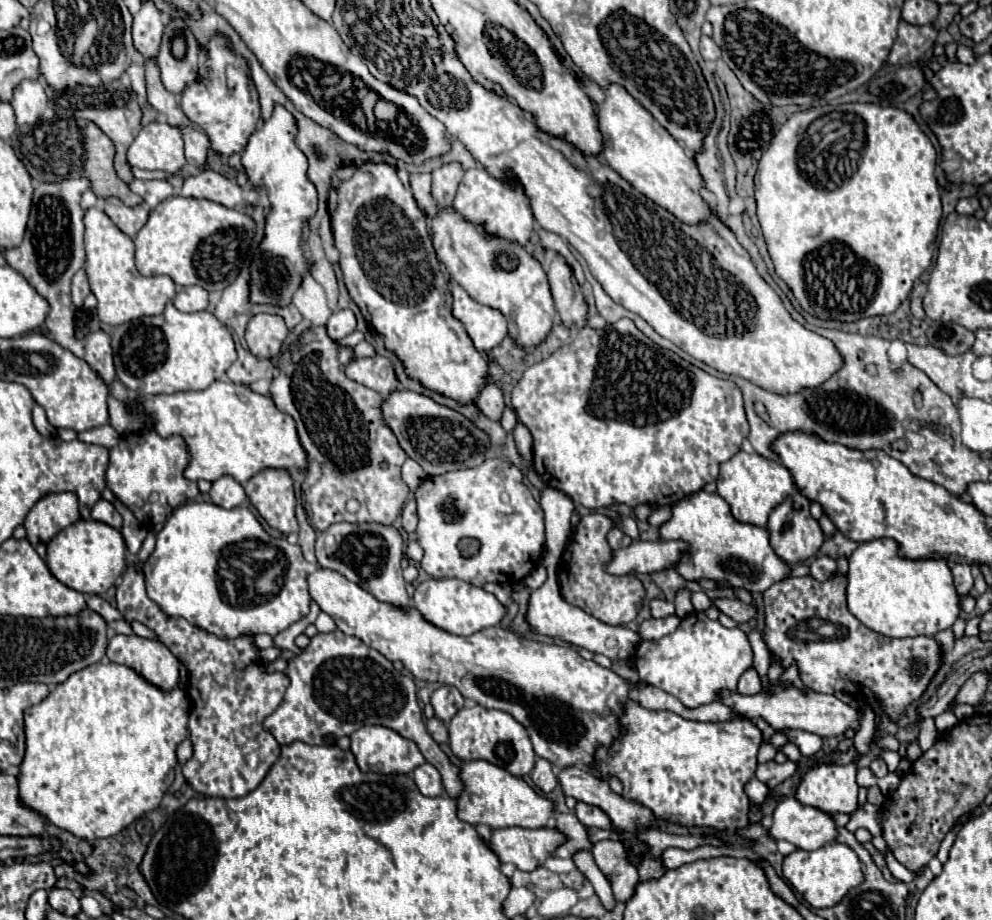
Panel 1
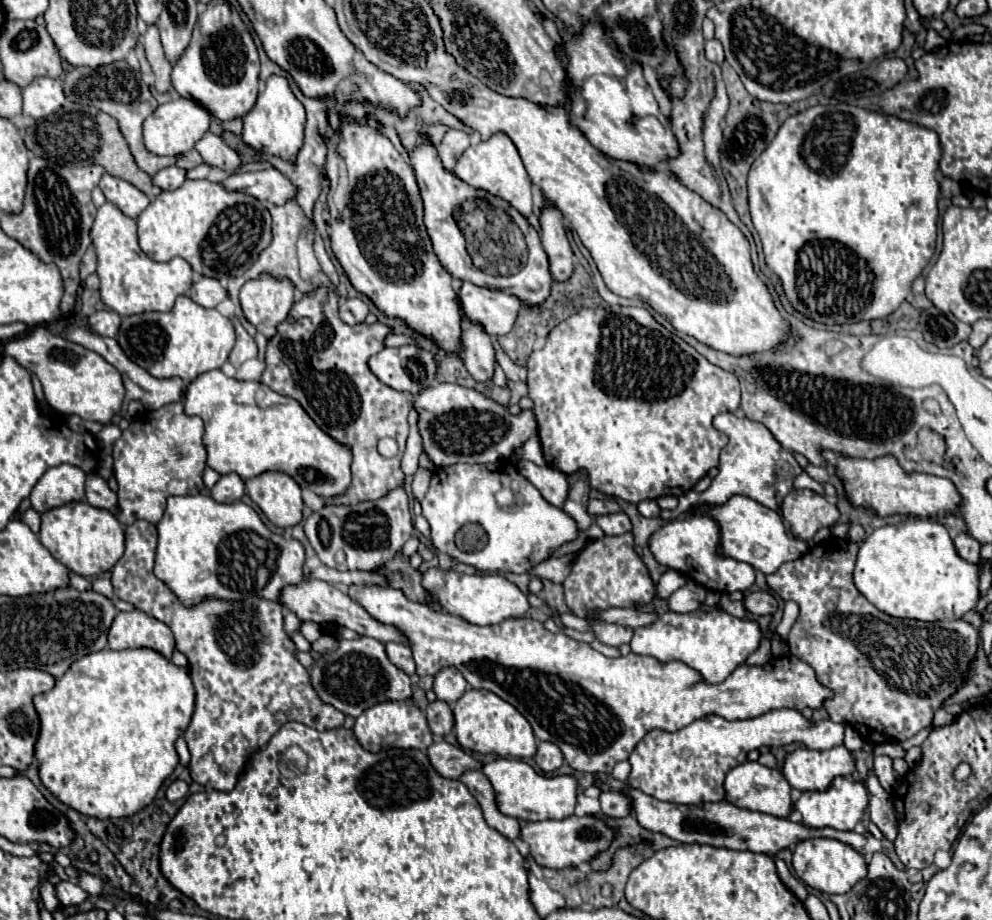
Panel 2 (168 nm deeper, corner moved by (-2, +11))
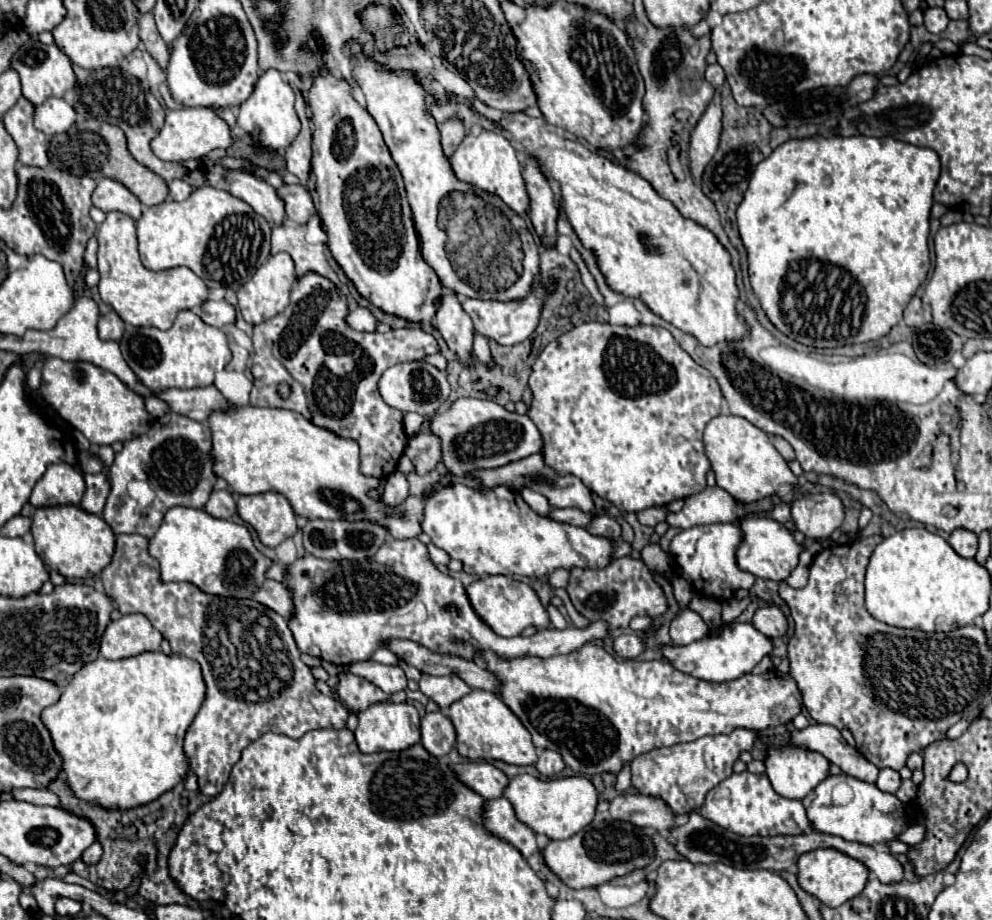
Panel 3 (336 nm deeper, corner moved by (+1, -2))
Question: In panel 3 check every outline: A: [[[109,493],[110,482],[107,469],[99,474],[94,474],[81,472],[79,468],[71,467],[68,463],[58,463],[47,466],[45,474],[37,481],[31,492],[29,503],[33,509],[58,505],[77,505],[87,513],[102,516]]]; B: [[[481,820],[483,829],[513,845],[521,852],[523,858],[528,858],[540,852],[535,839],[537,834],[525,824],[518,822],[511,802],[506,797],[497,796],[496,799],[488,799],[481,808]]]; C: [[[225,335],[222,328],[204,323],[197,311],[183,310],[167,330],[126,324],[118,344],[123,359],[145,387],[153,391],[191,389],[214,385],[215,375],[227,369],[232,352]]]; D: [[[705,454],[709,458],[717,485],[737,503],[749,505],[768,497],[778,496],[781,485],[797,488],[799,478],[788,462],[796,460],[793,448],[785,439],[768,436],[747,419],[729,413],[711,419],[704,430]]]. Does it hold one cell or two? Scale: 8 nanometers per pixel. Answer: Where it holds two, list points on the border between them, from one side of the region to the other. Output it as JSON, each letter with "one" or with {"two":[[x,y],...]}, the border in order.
{"A":{"two":[[82,472],[85,489],[80,499],[80,505]]},"B":"one","C":"one","D":{"two":[[772,436],[771,444],[788,461]]}}

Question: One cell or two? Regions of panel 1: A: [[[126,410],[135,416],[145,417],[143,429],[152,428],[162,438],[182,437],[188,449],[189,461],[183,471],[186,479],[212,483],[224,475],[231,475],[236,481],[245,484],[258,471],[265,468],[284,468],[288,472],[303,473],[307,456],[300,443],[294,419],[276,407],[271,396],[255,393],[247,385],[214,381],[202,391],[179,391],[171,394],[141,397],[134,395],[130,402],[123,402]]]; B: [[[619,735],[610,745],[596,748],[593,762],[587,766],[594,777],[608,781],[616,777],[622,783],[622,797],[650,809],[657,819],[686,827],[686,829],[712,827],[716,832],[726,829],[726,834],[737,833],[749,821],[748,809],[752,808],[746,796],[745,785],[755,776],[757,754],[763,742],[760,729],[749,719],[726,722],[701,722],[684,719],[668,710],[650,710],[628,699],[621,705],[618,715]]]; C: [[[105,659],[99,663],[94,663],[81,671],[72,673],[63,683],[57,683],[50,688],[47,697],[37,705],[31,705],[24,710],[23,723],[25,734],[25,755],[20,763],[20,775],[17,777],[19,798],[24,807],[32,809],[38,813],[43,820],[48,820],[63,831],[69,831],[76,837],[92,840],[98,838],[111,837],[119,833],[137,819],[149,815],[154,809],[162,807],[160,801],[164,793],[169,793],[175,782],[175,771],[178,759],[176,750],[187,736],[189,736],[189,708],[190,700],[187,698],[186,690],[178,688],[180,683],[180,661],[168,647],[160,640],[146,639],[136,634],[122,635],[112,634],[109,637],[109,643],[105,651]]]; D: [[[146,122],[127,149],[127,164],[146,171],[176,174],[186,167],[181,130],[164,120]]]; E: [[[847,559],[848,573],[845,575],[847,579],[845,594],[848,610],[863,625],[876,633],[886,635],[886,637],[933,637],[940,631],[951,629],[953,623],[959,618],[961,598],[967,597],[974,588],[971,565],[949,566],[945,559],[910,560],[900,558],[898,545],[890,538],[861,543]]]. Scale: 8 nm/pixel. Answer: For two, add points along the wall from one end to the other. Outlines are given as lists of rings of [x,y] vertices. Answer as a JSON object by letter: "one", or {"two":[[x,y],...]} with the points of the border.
{"A":"one","B":"one","C":{"two":[[105,660],[116,661],[133,668],[148,682],[164,691],[177,688]]},"D":"one","E":{"two":[[950,566],[953,587],[960,598]]}}

